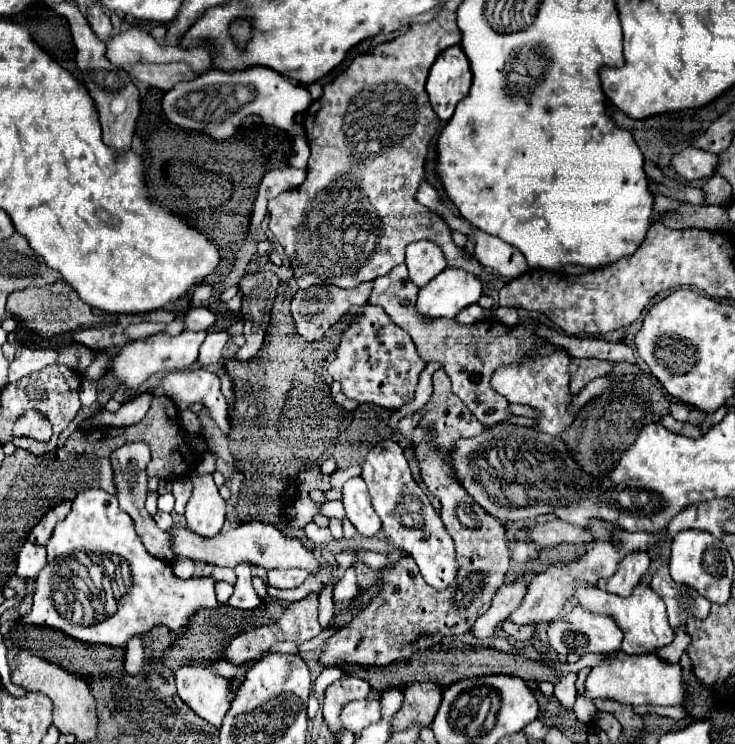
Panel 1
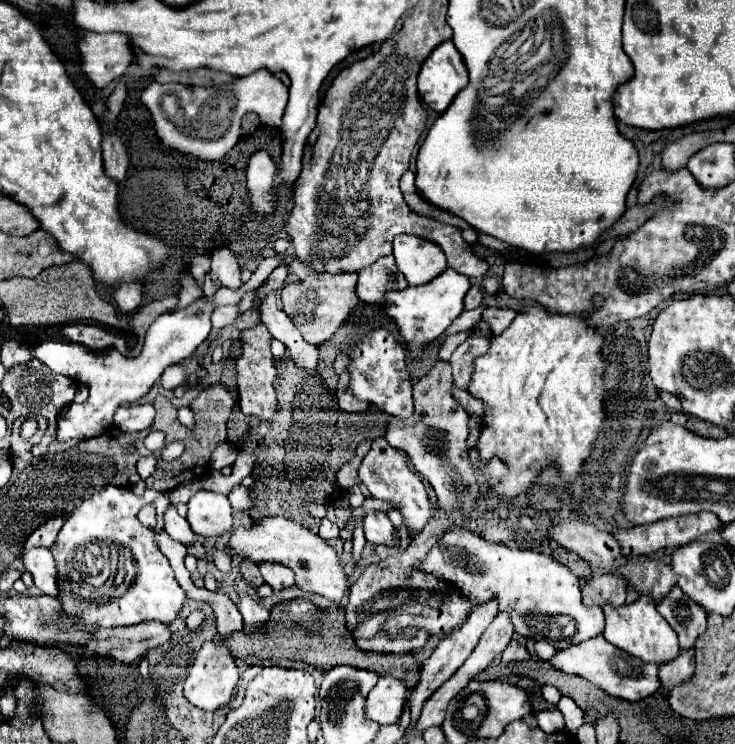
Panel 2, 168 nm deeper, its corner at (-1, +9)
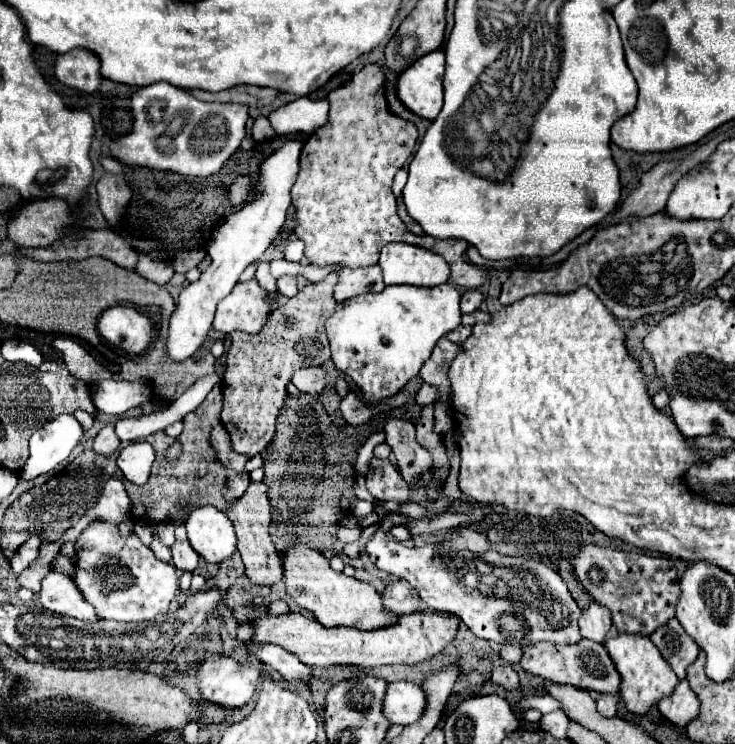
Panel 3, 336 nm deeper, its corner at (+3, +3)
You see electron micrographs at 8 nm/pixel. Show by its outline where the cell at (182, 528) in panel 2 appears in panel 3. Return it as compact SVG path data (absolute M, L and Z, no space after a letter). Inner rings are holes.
M176 542L172 546L172 564L182 572L194 572L200 556L192 550L188 542Z

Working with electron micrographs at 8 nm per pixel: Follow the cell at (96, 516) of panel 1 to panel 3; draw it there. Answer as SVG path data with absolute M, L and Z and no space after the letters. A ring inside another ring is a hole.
M92 522L80 534L80 540L86 544L86 548L76 552L74 582L80 592L84 592L84 598L96 606L100 618L118 622L148 622L158 614L168 612L178 590L176 568L160 562L136 534L122 538L114 524Z

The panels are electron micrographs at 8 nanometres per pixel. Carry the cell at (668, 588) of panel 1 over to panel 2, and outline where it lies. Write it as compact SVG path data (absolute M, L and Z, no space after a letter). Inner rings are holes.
M674 586L668 596L658 602L658 612L674 628L680 648L692 648L696 638L706 630L706 610Z

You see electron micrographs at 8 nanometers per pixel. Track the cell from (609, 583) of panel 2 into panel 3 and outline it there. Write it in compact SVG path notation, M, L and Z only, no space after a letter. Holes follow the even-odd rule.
M592 602L580 616L580 634L582 638L594 640L594 642L604 642L604 636L608 634L608 630L612 628L610 622L610 614L608 610L604 610L600 604Z

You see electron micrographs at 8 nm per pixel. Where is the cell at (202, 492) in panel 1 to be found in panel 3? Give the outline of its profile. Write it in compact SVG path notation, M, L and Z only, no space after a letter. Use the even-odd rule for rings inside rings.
M214 506L196 508L186 520L190 546L210 564L220 564L236 552L236 534L228 516Z

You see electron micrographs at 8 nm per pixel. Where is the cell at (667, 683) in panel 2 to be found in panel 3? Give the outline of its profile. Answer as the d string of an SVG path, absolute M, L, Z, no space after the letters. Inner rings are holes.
M684 680L684 682L678 682L672 696L660 700L658 710L672 724L686 728L688 722L692 722L698 716L698 706L700 706L700 702L698 702L696 694L688 686L688 680Z

